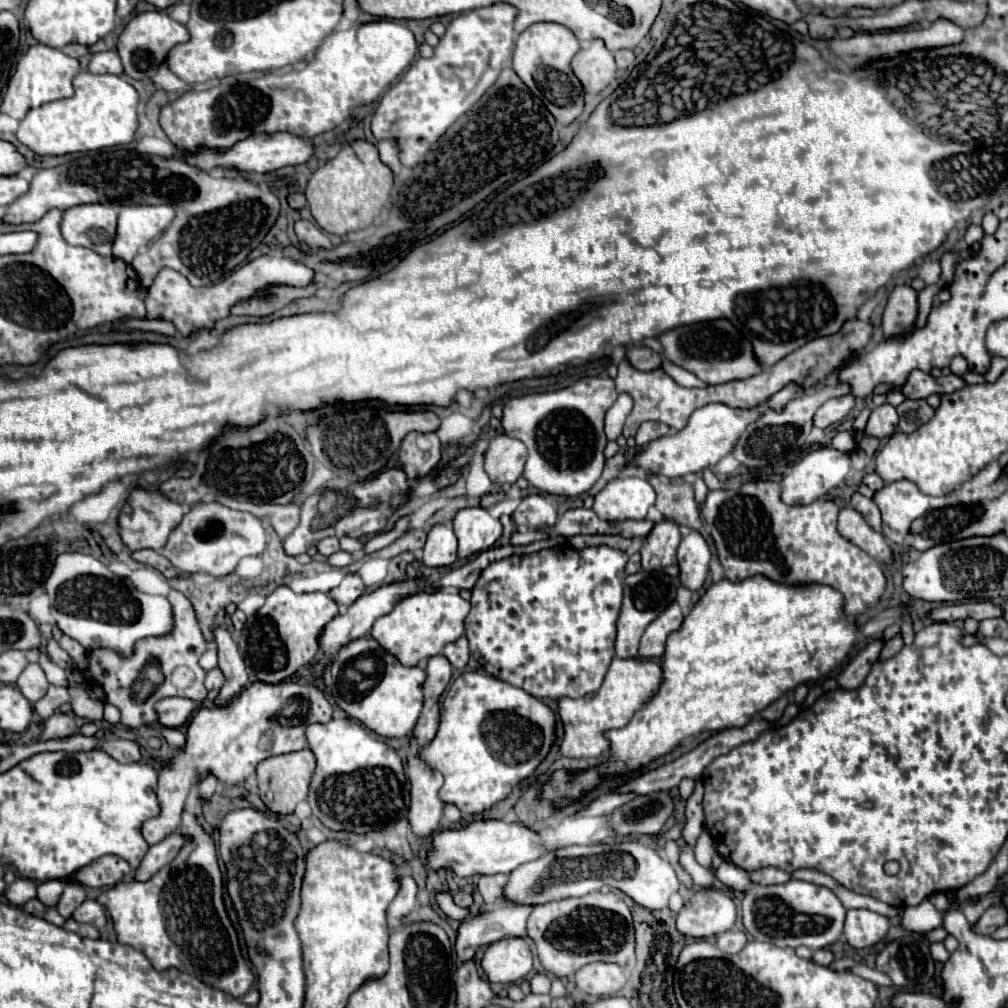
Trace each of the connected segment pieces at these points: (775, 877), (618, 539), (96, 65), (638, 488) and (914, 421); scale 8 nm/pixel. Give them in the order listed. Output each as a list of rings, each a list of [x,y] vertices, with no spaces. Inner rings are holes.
[[[765,866],[759,870],[751,870],[749,872],[751,882],[759,882],[761,886],[771,886],[771,884],[779,884],[779,882],[787,882],[787,878],[791,878],[789,872],[773,868],[773,866]]]
[[[585,536],[587,546],[609,546],[617,550],[627,550],[631,546],[631,540],[623,536]]]
[[[115,50],[93,54],[91,62],[89,62],[89,72],[93,72],[93,74],[115,74],[115,76],[123,76],[123,66],[121,66],[119,54]]]
[[[615,478],[597,496],[593,512],[607,522],[643,520],[655,504],[655,490],[645,478]]]
[[[905,400],[897,406],[899,412],[899,430],[901,432],[915,432],[921,424],[925,424],[933,416],[933,408],[925,400]]]

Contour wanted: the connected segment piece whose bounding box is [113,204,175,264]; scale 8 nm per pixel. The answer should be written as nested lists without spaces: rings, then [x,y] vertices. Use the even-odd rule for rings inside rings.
[[[169,204],[161,206],[123,206],[119,212],[117,238],[113,242],[113,256],[131,262],[137,250],[163,234],[171,224],[175,210]]]

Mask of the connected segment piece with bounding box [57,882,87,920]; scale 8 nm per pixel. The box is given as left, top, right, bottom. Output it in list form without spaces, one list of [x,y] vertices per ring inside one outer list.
[[[77,882],[67,884],[65,890],[63,890],[63,894],[61,894],[61,902],[59,902],[59,906],[57,906],[57,912],[67,920],[67,918],[73,914],[73,910],[75,910],[85,898],[87,898],[87,894],[85,894],[85,888],[83,888],[81,884],[77,884]]]

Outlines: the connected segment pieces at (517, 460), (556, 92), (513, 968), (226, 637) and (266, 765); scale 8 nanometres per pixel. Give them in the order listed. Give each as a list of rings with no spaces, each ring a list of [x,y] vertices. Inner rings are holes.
[[[499,434],[491,440],[485,452],[485,472],[493,484],[513,484],[523,474],[527,446],[521,440]]]
[[[537,22],[519,34],[513,52],[513,70],[527,88],[543,100],[547,110],[563,126],[569,126],[585,108],[583,86],[571,70],[571,60],[579,52],[579,40],[571,30],[555,22]]]
[[[503,938],[487,946],[481,968],[493,984],[513,984],[531,972],[531,950],[525,938]]]
[[[215,626],[213,636],[217,642],[219,668],[225,676],[225,684],[219,690],[219,696],[215,702],[227,702],[235,698],[249,684],[249,672],[245,659],[239,654],[237,644],[233,642],[229,630],[223,626]]]
[[[303,748],[299,752],[271,756],[257,766],[257,780],[259,780],[259,796],[265,802],[265,806],[281,816],[287,816],[295,810],[295,806],[307,798],[307,788],[311,774],[315,770],[315,756],[309,748]]]

